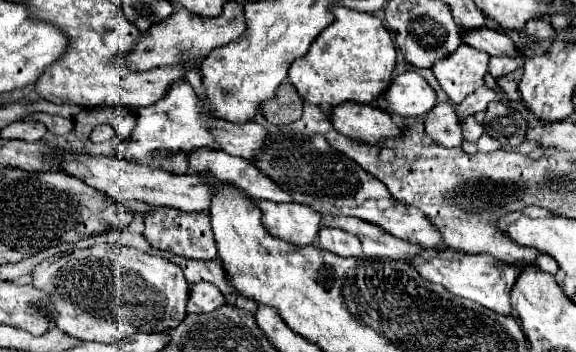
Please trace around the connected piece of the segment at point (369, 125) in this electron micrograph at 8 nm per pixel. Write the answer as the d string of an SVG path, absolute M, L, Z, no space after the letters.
M346 102L344 106L336 106L332 108L332 116L330 116L334 128L352 138L352 140L360 140L360 142L368 142L368 144L380 144L386 138L400 138L404 134L404 130L400 126L394 124L392 116L386 110L380 110L378 106L356 106L354 102Z

